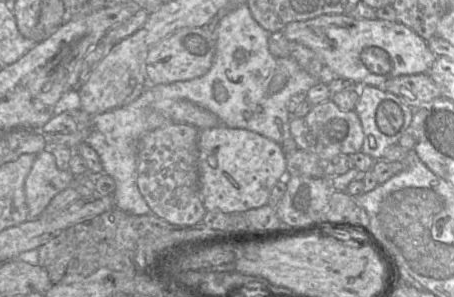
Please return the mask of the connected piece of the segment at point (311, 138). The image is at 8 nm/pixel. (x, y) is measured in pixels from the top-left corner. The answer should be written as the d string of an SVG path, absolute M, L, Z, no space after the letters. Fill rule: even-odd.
M332 100L319 103L304 117L292 118L290 132L297 146L315 154L322 162L337 155L352 155L360 152L364 143L364 132L357 113L341 110Z

